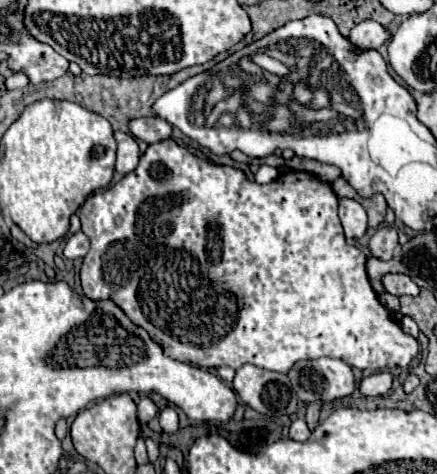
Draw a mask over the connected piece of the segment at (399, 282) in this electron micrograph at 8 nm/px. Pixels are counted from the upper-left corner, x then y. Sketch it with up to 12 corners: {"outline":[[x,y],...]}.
{"outline":[[382,275],[388,293],[416,297],[420,287],[408,275]]}

